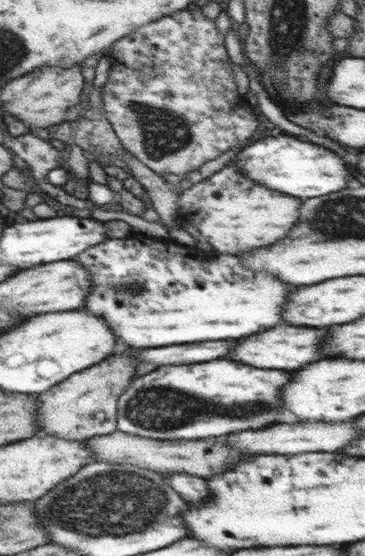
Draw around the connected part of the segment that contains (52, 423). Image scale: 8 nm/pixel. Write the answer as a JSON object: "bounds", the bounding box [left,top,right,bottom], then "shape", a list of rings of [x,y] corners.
{"bounds":[36,353,139,440],"shape":[[[119,353],[111,354],[111,356],[100,363],[71,374],[69,378],[58,382],[56,386],[51,387],[44,393],[38,393],[36,414],[38,414],[38,428],[42,430],[42,434],[39,434],[39,436],[56,436],[65,440],[86,440],[115,432],[118,429],[117,405],[119,397],[127,387],[133,384],[133,374],[135,374],[136,367],[139,363],[134,356],[126,356],[126,354]]]}

